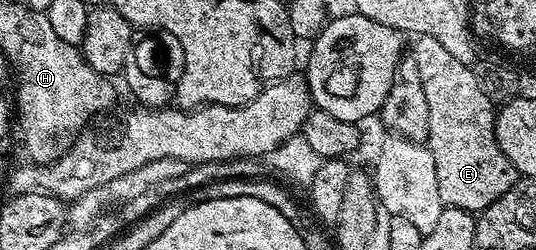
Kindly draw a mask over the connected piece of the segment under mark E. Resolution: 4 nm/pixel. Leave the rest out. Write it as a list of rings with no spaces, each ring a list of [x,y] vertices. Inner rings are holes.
[[[418,36],[411,45],[411,55],[419,63],[419,80],[423,82],[423,92],[427,99],[431,127],[429,128],[428,147],[435,159],[435,179],[439,179],[439,199],[444,205],[465,209],[474,215],[486,209],[499,195],[503,195],[519,179],[517,168],[503,155],[497,142],[497,114],[495,103],[479,87],[472,68],[463,64],[451,51],[445,50],[439,39]]]

